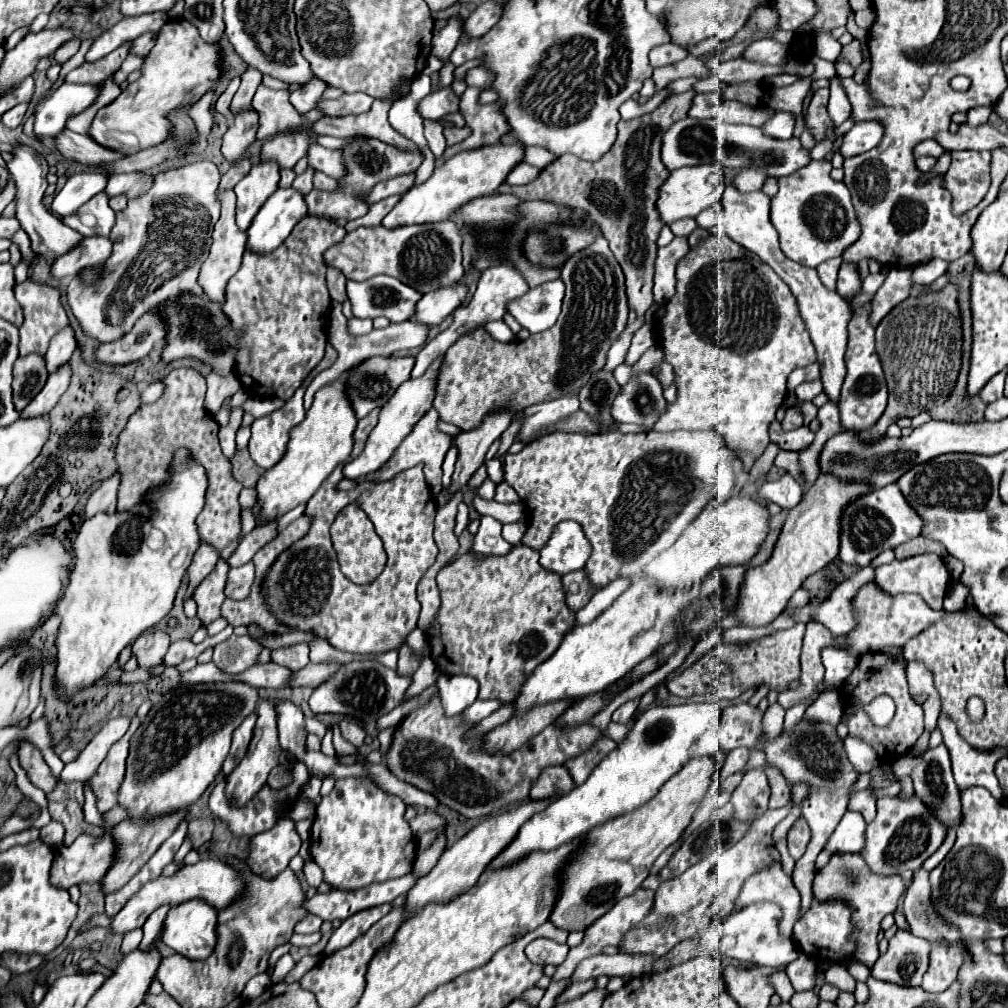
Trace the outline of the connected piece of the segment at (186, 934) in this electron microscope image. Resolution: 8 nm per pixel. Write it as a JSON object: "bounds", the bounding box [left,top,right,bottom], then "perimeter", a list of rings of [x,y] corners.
{"bounds":[162,899,216,959],"perimeter":[[[192,899],[170,907],[162,943],[188,959],[206,959],[216,945],[216,909],[206,901]]]}

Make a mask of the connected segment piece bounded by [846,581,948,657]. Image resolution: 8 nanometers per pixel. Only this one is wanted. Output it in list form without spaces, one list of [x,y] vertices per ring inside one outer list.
[[[870,581],[858,589],[858,593],[852,601],[852,607],[854,607],[858,625],[846,635],[848,637],[846,651],[854,657],[860,657],[866,651],[876,651],[876,649],[884,649],[884,647],[904,647],[906,641],[910,641],[912,637],[922,633],[928,625],[932,625],[948,615],[948,611],[944,611],[944,609],[940,609],[940,611],[928,609],[928,605],[924,605],[924,599],[916,593],[914,595],[900,593],[896,597],[888,597],[888,593],[880,593],[880,589],[876,589],[874,581]]]

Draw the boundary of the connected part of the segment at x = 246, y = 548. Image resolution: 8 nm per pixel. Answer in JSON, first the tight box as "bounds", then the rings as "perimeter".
{"bounds":[228,521,276,567],"perimeter":[[[276,521],[260,525],[260,527],[254,527],[250,533],[246,533],[240,539],[238,547],[234,549],[234,553],[228,559],[228,565],[230,567],[240,567],[240,565],[248,563],[254,557],[254,553],[260,547],[264,547],[268,541],[272,541],[274,537],[276,537]]]}

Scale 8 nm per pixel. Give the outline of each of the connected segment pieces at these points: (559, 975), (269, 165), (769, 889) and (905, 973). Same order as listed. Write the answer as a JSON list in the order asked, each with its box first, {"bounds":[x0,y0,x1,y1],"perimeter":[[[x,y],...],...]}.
[{"bounds":[552,887,654,981],"perimeter":[[[640,887],[634,895],[620,899],[606,915],[602,915],[596,923],[592,923],[592,925],[584,931],[584,941],[582,941],[578,947],[570,949],[566,961],[564,961],[562,965],[558,965],[558,971],[556,971],[556,975],[552,977],[552,981],[570,977],[570,975],[574,973],[574,967],[576,967],[582,959],[592,957],[592,955],[600,955],[604,947],[620,945],[620,941],[624,941],[626,933],[628,933],[630,929],[634,929],[634,927],[638,925],[638,921],[642,921],[644,917],[648,917],[648,913],[652,913],[652,901],[654,901],[654,891],[652,891],[652,889],[642,889],[642,887]]]},{"bounds":[234,161,280,231],"perimeter":[[[272,161],[254,163],[252,171],[234,187],[238,207],[236,207],[236,225],[240,231],[246,231],[260,211],[260,207],[268,201],[268,197],[278,189],[280,169]]]},{"bounds":[734,861,800,939],"perimeter":[[[780,861],[768,863],[764,869],[760,869],[760,873],[754,873],[752,877],[748,877],[748,881],[744,881],[736,897],[734,911],[740,911],[756,901],[772,901],[780,905],[782,919],[778,929],[784,939],[790,939],[792,927],[800,915],[800,891],[784,873]]]},{"bounds":[872,929,930,985],"perimeter":[[[898,929],[890,939],[890,947],[872,967],[872,977],[880,981],[892,981],[898,985],[920,985],[922,975],[928,969],[930,943],[912,937],[912,933]]]}]

